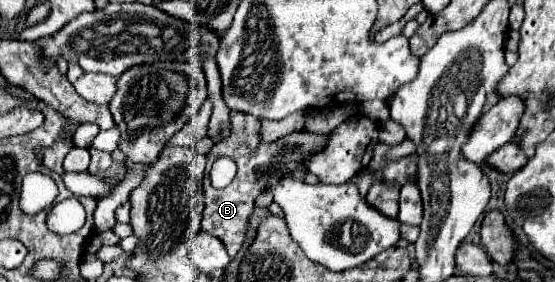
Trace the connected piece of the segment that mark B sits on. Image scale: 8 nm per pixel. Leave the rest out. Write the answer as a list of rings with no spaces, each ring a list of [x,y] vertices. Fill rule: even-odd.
[[[230,112],[230,122],[232,122],[230,138],[214,144],[212,150],[208,152],[208,164],[206,164],[208,168],[204,174],[204,204],[206,206],[204,206],[202,230],[216,236],[218,240],[222,240],[222,244],[226,246],[226,252],[234,258],[246,238],[246,226],[248,226],[248,218],[252,214],[256,196],[268,188],[270,180],[280,180],[288,172],[304,170],[302,160],[308,154],[320,150],[326,144],[326,138],[318,138],[318,134],[292,132],[276,142],[270,142],[270,144],[262,142],[260,144],[260,136],[258,136],[260,120],[258,118],[250,118],[250,114],[232,114]],[[222,156],[232,158],[238,166],[238,172],[236,172],[234,180],[230,182],[230,186],[216,190],[210,184],[210,166],[214,164],[214,160],[218,160]]]

